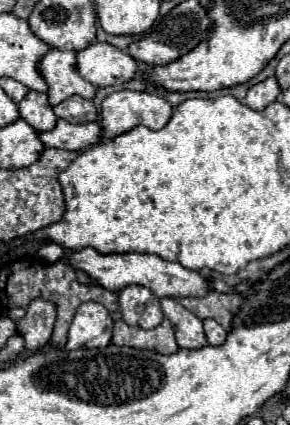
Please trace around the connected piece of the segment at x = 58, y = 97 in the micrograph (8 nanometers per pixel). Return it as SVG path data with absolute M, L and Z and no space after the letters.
M50 49L38 61L38 71L48 83L48 101L50 105L58 105L60 101L80 95L84 99L94 99L96 87L84 81L76 71L76 53Z

